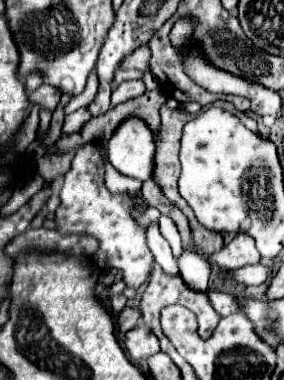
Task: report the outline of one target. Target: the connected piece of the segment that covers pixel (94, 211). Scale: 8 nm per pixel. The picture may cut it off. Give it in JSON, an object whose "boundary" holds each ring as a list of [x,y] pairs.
{"boundary":[[[89,142],[77,150],[71,170],[65,174],[65,184],[59,196],[61,204],[55,212],[59,232],[85,232],[99,238],[101,248],[91,256],[91,262],[99,271],[123,270],[123,282],[137,290],[149,278],[149,268],[153,268],[155,262],[147,246],[147,226],[137,224],[137,220],[131,216],[135,212],[131,196],[111,194],[105,188],[103,154],[97,142]]]}

